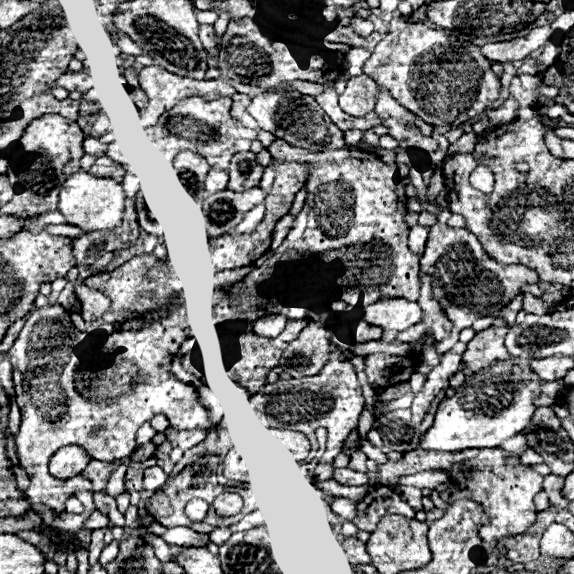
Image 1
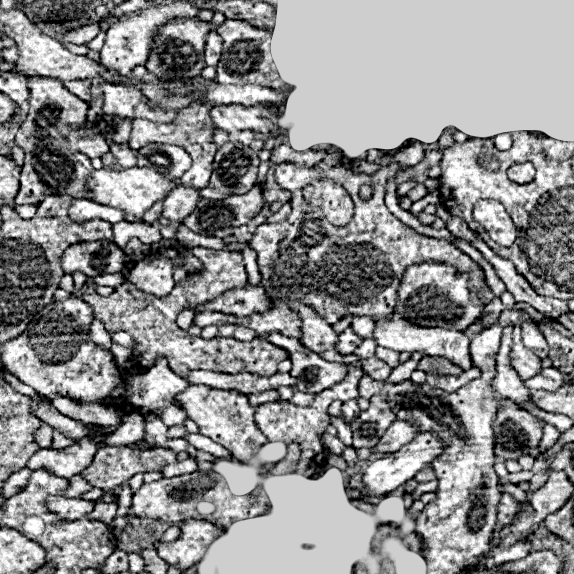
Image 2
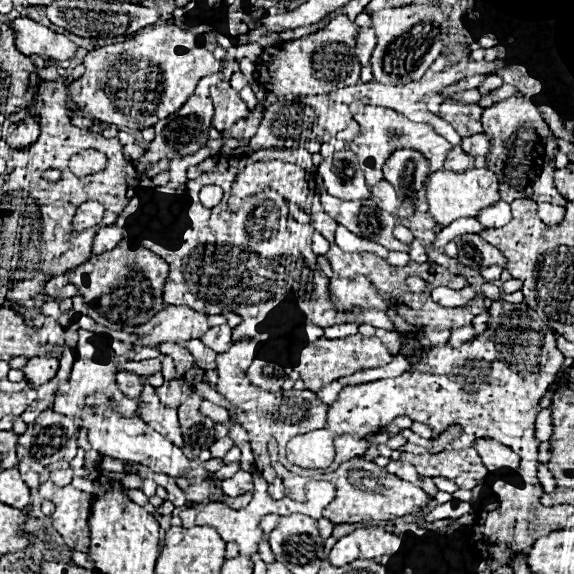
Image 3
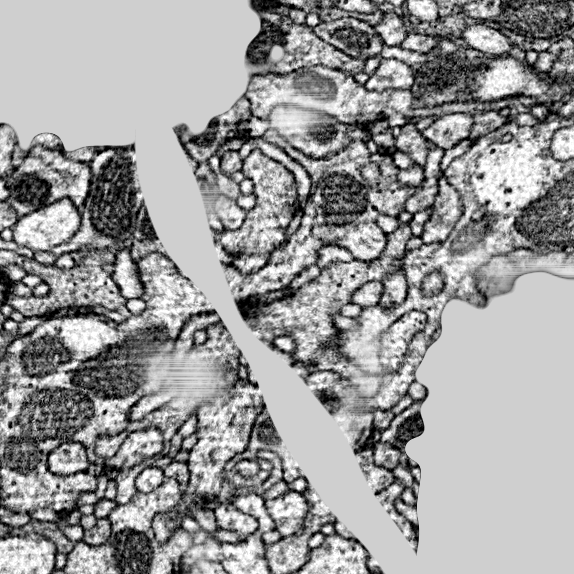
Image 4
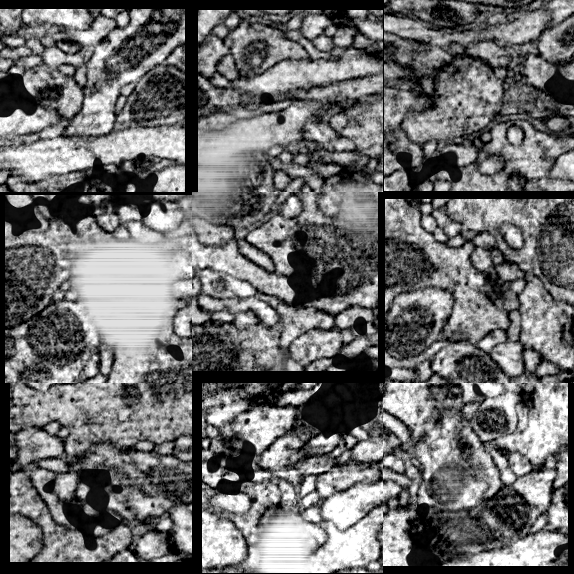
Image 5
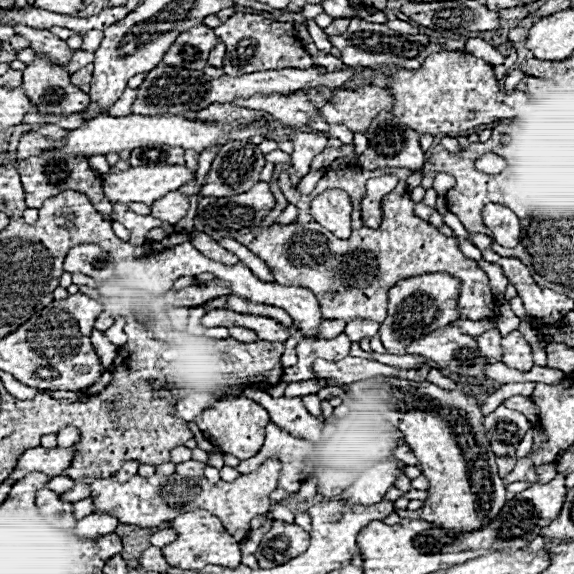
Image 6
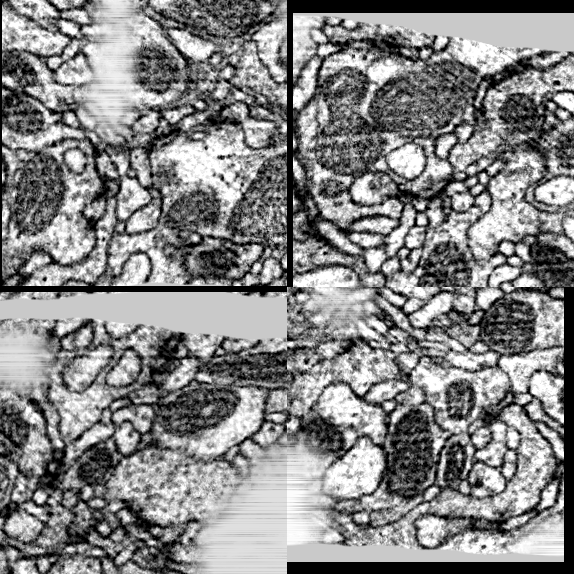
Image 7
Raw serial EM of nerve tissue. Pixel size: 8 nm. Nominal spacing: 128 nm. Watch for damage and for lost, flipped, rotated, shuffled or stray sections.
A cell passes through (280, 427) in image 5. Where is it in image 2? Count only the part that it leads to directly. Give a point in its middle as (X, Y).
(226, 417)

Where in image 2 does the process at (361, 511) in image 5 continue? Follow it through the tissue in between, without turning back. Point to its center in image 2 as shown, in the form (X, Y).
(384, 476)

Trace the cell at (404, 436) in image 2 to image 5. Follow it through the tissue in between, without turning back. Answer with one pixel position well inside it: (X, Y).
(375, 449)

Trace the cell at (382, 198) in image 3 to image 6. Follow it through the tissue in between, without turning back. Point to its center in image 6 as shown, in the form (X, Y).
(173, 207)

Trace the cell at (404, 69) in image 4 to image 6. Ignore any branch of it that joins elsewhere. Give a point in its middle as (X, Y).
(356, 109)

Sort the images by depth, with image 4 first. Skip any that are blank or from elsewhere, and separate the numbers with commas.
4, 7, 1, 3, 2, 6, 5

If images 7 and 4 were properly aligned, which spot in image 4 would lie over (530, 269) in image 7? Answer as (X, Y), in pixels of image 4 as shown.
(216, 552)

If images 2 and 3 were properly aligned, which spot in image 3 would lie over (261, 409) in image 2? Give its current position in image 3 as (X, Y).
(312, 409)

